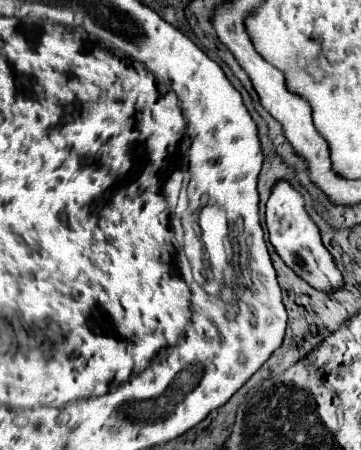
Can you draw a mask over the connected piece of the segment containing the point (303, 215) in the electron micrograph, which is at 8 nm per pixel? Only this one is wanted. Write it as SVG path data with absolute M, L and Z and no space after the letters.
M278 180L272 186L272 194L266 204L266 228L270 234L270 242L274 244L280 258L290 268L294 268L294 272L298 272L298 276L302 276L310 286L326 292L340 288L342 274L336 268L330 252L322 246L320 232L304 208L302 194L288 180Z

